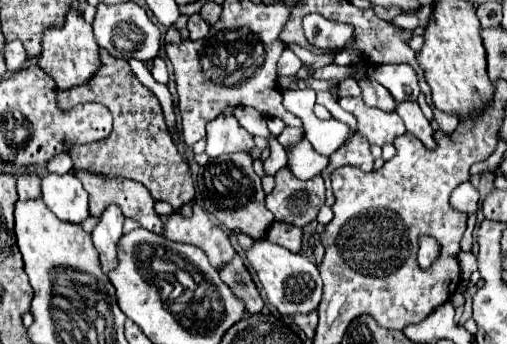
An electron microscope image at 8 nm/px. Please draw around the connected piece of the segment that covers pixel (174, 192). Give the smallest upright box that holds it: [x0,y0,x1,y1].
[57,50,193,210]

